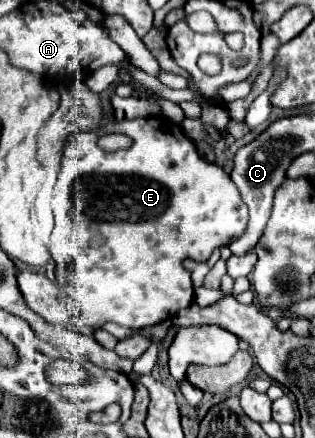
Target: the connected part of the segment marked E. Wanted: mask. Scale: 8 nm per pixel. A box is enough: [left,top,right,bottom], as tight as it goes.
[50,116,248,328]

